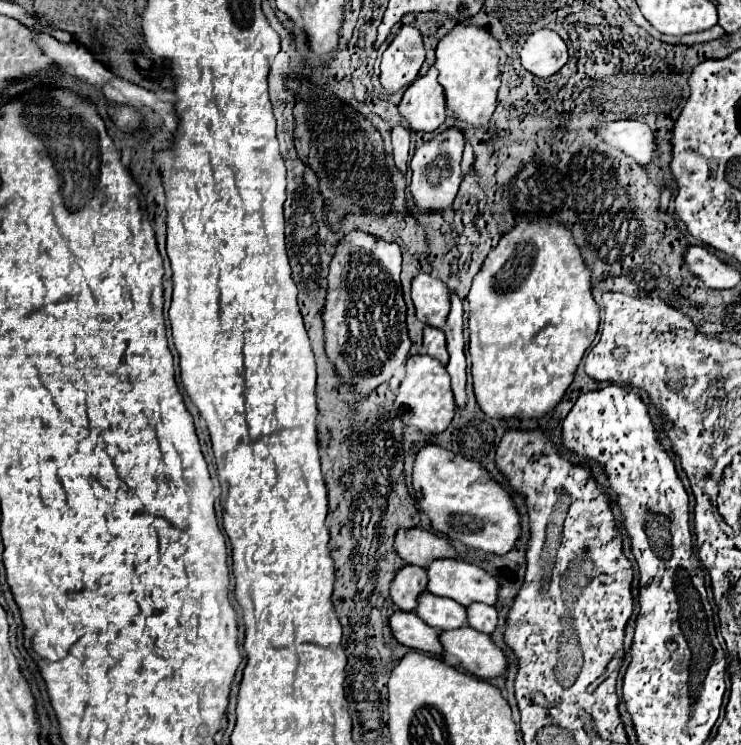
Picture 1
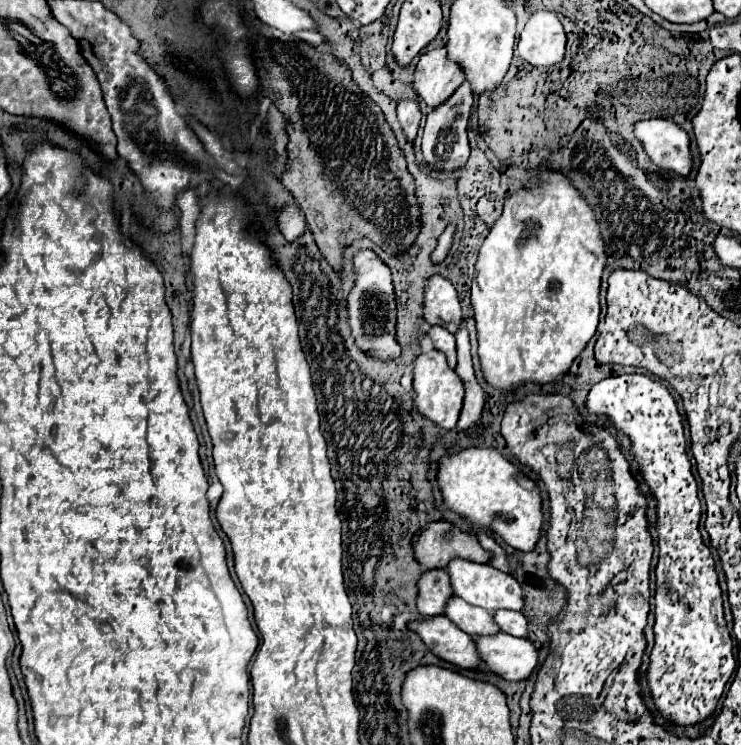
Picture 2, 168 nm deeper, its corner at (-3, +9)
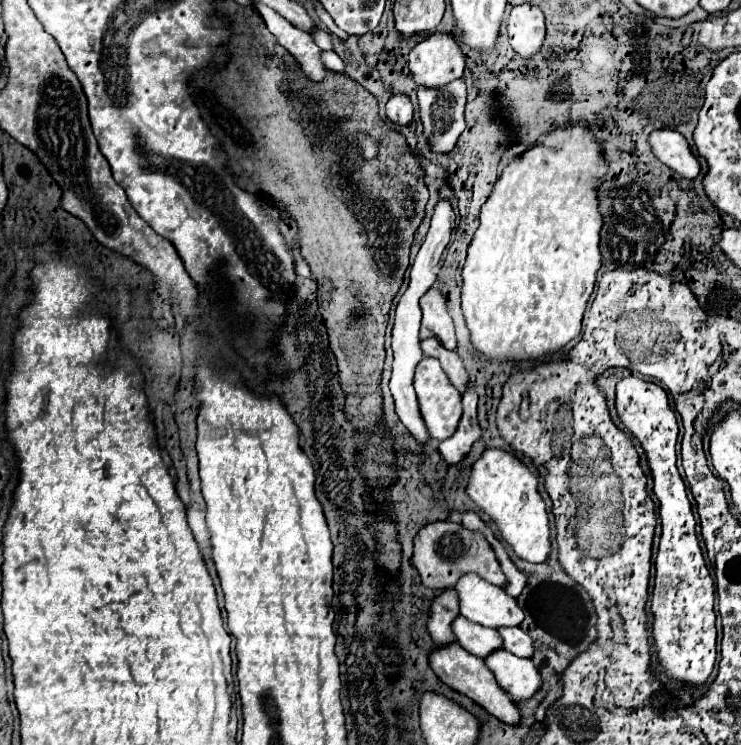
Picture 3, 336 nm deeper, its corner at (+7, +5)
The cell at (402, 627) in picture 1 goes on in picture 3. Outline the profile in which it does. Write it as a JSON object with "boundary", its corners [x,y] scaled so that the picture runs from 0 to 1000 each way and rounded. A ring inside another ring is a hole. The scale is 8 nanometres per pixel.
{"boundary":[[[618,862],[610,864],[599,864],[599,867],[588,867],[580,875],[580,897],[586,899],[586,905],[605,918],[607,923],[613,923],[621,932],[629,932],[632,937],[637,937],[640,942],[645,942],[650,950],[656,950],[664,961],[675,964],[677,969],[686,972],[699,972],[702,969],[702,956],[696,950],[696,945],[688,940],[688,934],[672,921],[667,905],[653,894],[653,886],[648,886],[645,881],[637,881],[634,875],[629,875],[626,870],[621,870]]]}

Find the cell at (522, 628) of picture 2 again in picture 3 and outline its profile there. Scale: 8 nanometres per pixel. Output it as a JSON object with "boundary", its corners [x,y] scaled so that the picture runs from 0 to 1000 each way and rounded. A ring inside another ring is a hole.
{"boundary":[[[699,840],[696,843],[672,843],[675,848],[675,856],[680,859],[680,870],[696,881],[704,881],[704,883],[715,883],[718,875],[721,875],[721,867],[718,867],[718,856],[704,848]]]}

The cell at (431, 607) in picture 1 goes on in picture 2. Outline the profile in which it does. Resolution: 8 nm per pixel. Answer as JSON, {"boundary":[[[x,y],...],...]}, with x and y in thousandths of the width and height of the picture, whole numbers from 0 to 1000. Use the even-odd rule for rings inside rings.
{"boundary":[[[613,800],[613,805],[607,805],[607,811],[602,813],[602,827],[634,854],[664,854],[675,848],[661,821],[656,821],[653,816],[640,816],[618,800]]]}

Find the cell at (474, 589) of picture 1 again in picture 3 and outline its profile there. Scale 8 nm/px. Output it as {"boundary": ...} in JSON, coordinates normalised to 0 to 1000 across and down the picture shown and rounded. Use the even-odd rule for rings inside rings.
{"boundary":[[[626,770],[613,792],[621,803],[621,824],[659,843],[702,840],[707,821],[696,803],[686,800],[675,787],[659,784],[642,770]]]}

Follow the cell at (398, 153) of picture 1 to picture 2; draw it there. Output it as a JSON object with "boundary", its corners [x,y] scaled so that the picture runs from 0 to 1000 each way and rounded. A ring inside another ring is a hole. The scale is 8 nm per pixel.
{"boundary":[[[540,134],[537,137],[537,161],[545,172],[545,180],[551,183],[551,188],[561,185],[564,169],[567,169],[567,140],[564,134]]]}

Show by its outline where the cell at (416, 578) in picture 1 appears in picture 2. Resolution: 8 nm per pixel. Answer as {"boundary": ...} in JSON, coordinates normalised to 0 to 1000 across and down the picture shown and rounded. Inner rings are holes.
{"boundary":[[[578,765],[564,779],[564,821],[572,830],[599,824],[605,805],[613,800],[607,773],[602,765]]]}

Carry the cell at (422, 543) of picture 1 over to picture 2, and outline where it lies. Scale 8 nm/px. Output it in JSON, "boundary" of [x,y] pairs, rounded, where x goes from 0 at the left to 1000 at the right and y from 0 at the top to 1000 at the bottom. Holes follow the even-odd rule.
{"boundary":[[[602,698],[580,701],[559,722],[559,744],[572,765],[602,762],[613,749],[648,757],[659,757],[664,749],[664,744],[648,733],[642,717],[623,714],[618,706]]]}

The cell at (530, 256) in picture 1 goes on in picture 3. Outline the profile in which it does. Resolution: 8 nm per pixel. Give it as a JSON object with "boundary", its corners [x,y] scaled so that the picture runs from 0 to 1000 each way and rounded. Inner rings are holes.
{"boundary":[[[775,166],[772,172],[764,174],[748,174],[737,183],[731,183],[715,201],[710,201],[699,215],[694,215],[688,223],[683,223],[683,228],[675,234],[672,244],[667,247],[667,255],[661,260],[661,266],[656,268],[656,274],[650,277],[648,285],[648,306],[642,309],[634,330],[632,330],[632,346],[629,354],[623,360],[623,373],[626,373],[626,384],[623,384],[623,419],[634,443],[634,459],[642,467],[642,472],[648,472],[650,478],[656,478],[656,483],[661,486],[734,486],[740,478],[750,475],[753,470],[758,470],[769,456],[775,456],[783,443],[785,443],[785,424],[791,416],[791,405],[802,389],[802,379],[804,379],[804,365],[810,360],[810,306],[812,306],[812,287],[807,285],[807,266],[802,252],[807,252],[810,247],[810,236],[818,231],[818,223],[812,217],[812,201],[804,193],[804,188],[796,183],[796,177],[791,174],[791,169]]]}

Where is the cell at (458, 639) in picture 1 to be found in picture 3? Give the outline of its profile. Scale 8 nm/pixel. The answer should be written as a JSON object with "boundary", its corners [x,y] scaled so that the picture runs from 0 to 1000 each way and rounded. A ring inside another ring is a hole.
{"boundary":[[[680,870],[664,875],[664,881],[653,883],[656,894],[664,899],[672,921],[691,937],[707,940],[715,937],[729,921],[731,910],[715,883],[699,883],[683,875]]]}

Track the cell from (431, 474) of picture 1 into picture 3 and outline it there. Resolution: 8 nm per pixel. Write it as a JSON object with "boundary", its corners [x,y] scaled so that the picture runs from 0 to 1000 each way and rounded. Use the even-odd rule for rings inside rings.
{"boundary":[[[659,601],[640,620],[634,644],[629,652],[632,668],[659,690],[672,706],[677,722],[691,733],[699,749],[713,754],[734,754],[742,744],[742,701],[737,677],[726,663],[723,639],[691,609],[669,601]]]}

